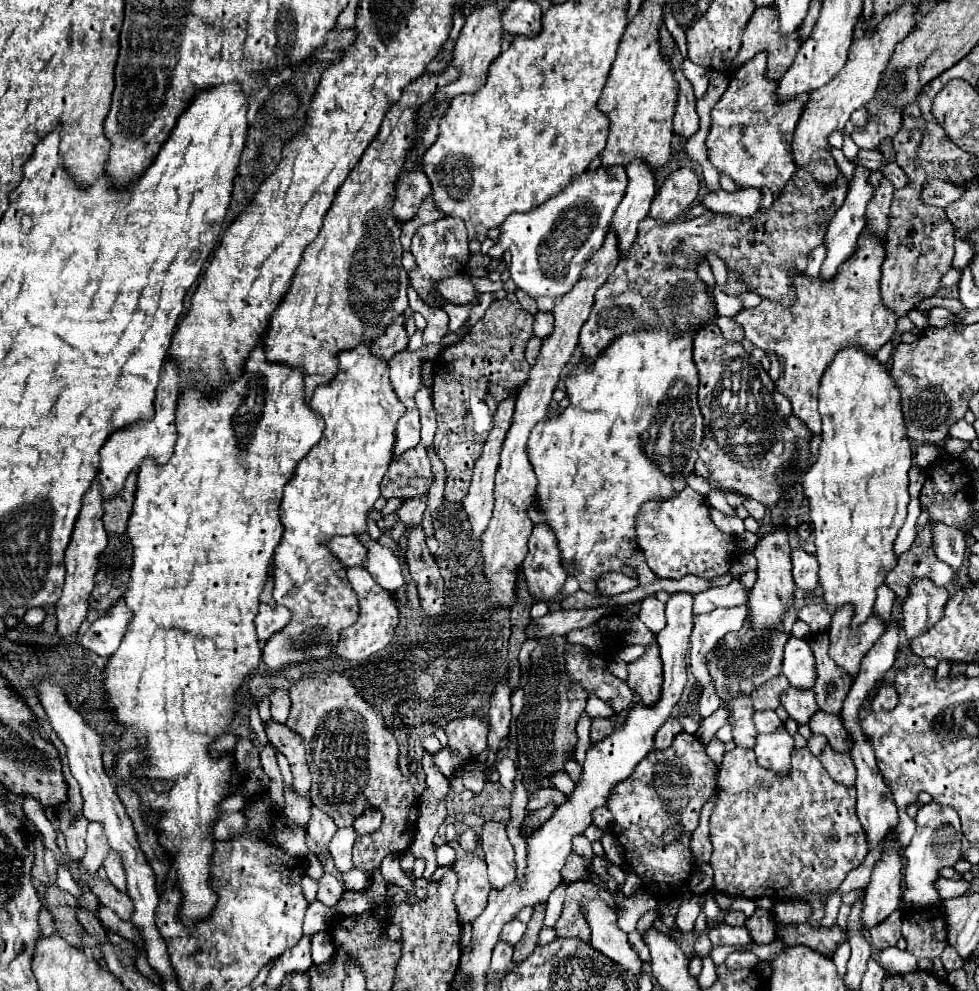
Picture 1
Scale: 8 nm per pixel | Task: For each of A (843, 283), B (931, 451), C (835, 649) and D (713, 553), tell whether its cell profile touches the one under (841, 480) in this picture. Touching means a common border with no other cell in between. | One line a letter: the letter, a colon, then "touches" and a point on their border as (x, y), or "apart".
A: touches (825, 371)
B: touches (912, 455)
C: touches (851, 615)
D: apart

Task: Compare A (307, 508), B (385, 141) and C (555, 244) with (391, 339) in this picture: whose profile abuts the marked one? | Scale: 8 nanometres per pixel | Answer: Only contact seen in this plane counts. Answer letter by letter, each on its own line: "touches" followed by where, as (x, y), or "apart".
A: touches (376, 356)
B: touches (385, 330)
C: apart

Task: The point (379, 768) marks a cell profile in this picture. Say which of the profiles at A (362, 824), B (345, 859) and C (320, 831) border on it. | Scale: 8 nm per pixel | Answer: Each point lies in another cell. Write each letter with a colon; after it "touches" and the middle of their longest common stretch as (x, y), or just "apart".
A: touches (363, 813)
B: touches (352, 851)
C: touches (326, 814)

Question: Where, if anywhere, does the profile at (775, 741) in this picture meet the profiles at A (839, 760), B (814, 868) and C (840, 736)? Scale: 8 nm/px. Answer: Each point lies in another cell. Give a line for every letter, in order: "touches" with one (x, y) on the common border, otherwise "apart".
A: apart
B: touches (773, 771)
C: apart

